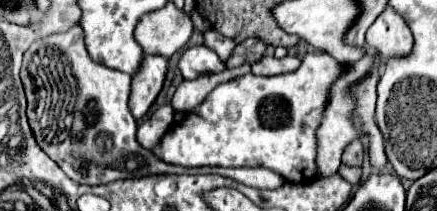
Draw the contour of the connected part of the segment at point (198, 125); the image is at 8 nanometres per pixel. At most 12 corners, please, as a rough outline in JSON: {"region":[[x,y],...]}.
{"region":[[342,65],[218,85],[152,149],[182,167],[316,175]]}

